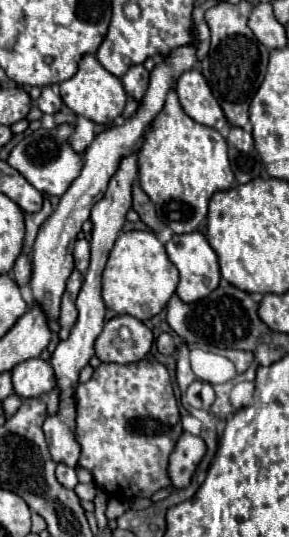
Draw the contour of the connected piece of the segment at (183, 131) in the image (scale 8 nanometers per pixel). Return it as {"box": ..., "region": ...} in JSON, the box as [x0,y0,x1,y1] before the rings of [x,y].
{"box":[137,92,235,234],"region":[[[175,92],[167,94],[163,110],[141,138],[137,152],[139,184],[155,204],[159,220],[175,234],[189,234],[207,218],[207,202],[217,190],[229,190],[235,182],[227,156],[227,140],[209,126],[189,118]]]}

